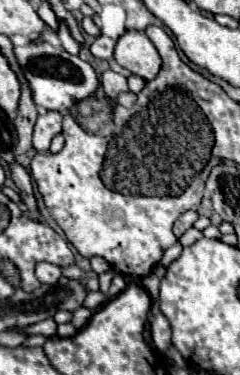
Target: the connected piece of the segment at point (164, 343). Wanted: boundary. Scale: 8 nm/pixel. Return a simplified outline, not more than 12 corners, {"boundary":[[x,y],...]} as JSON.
{"boundary":[[164,314],[154,318],[150,332],[158,352],[170,348],[172,332]]}

